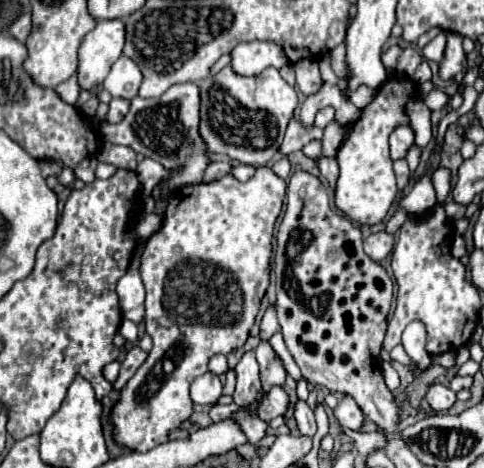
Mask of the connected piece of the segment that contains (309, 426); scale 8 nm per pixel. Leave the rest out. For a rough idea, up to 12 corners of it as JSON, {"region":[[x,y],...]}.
{"region":[[297,399],[293,415],[299,431],[313,437],[317,431],[313,409]]}

